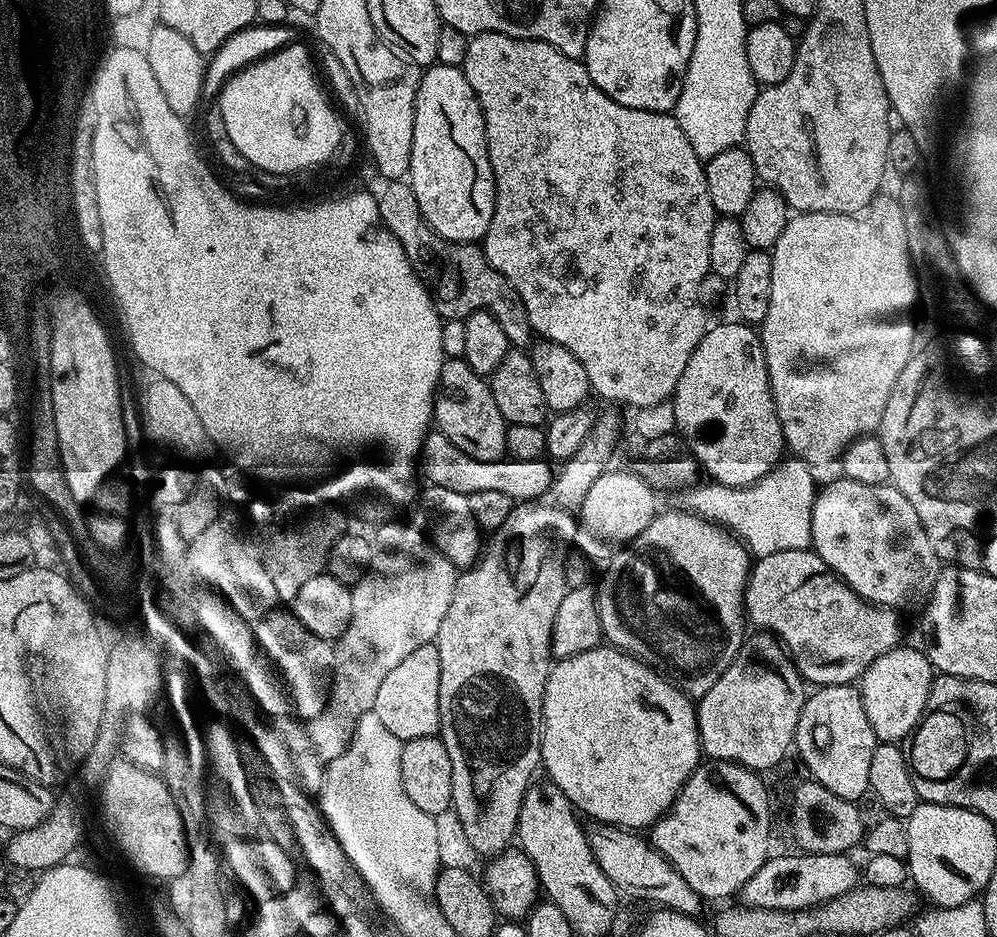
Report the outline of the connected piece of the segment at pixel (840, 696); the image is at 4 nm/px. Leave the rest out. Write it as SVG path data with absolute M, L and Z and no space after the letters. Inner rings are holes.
M825 684L807 697L798 718L794 752L808 767L807 775L818 781L830 794L843 800L860 802L870 789L870 758L877 746L876 735L866 718L859 687L852 684Z

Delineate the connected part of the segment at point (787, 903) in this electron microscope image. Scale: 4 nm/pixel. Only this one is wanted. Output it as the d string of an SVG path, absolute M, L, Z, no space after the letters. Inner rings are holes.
M795 854L796 856L769 855L767 862L740 889L738 896L747 907L766 910L798 912L846 894L858 884L858 864L851 855Z

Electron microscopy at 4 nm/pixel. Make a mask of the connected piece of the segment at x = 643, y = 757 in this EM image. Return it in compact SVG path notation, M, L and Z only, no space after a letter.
M601 646L594 650L586 650L582 654L574 654L565 660L557 659L552 665L548 681L546 682L546 694L544 695L544 722L540 737L540 759L543 771L548 771L547 779L566 794L577 813L591 818L601 824L612 824L615 828L627 828L629 830L648 830L657 824L666 813L672 811L672 804L678 798L678 794L684 788L684 783L690 778L690 774L698 767L702 760L700 750L700 731L696 725L696 704L680 691L671 680L649 668L647 664L636 660L630 654L619 652L611 646Z

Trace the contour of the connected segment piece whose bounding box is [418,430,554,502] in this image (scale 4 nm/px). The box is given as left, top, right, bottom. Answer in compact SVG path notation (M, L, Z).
M438 430L429 431L424 437L424 445L418 461L419 471L428 484L446 486L446 490L458 490L458 494L478 494L478 490L495 490L497 494L506 494L513 502L538 498L538 494L546 494L552 484L554 475L547 459L513 460L505 458L494 462L482 462L478 458L470 458L466 450L458 450L446 434Z

